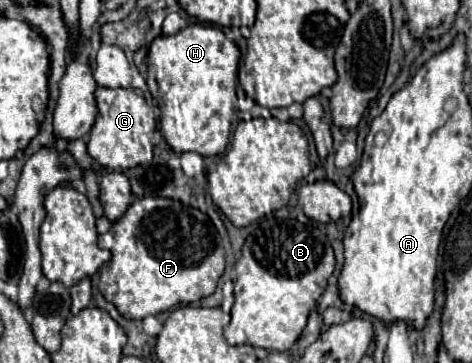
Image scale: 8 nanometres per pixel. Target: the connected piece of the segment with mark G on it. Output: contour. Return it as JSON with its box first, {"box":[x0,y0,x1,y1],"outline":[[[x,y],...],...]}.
{"box":[88,87,156,171],"outline":[[[98,87],[96,93],[98,117],[88,139],[88,155],[108,171],[126,171],[130,167],[148,163],[152,159],[152,133],[156,131],[156,117],[152,107],[134,89]]]}

